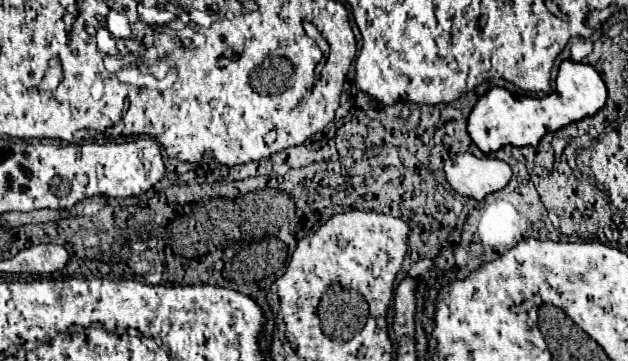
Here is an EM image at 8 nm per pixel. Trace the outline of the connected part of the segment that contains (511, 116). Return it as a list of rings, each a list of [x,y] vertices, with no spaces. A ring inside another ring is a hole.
[[[564,61],[558,71],[556,89],[560,89],[560,97],[546,95],[542,99],[536,97],[514,97],[508,89],[494,87],[484,97],[478,99],[470,117],[468,117],[468,133],[476,147],[482,153],[494,153],[506,145],[512,147],[526,147],[538,145],[540,139],[550,133],[558,131],[570,123],[596,115],[606,103],[606,85],[602,77],[596,73],[592,65]]]

